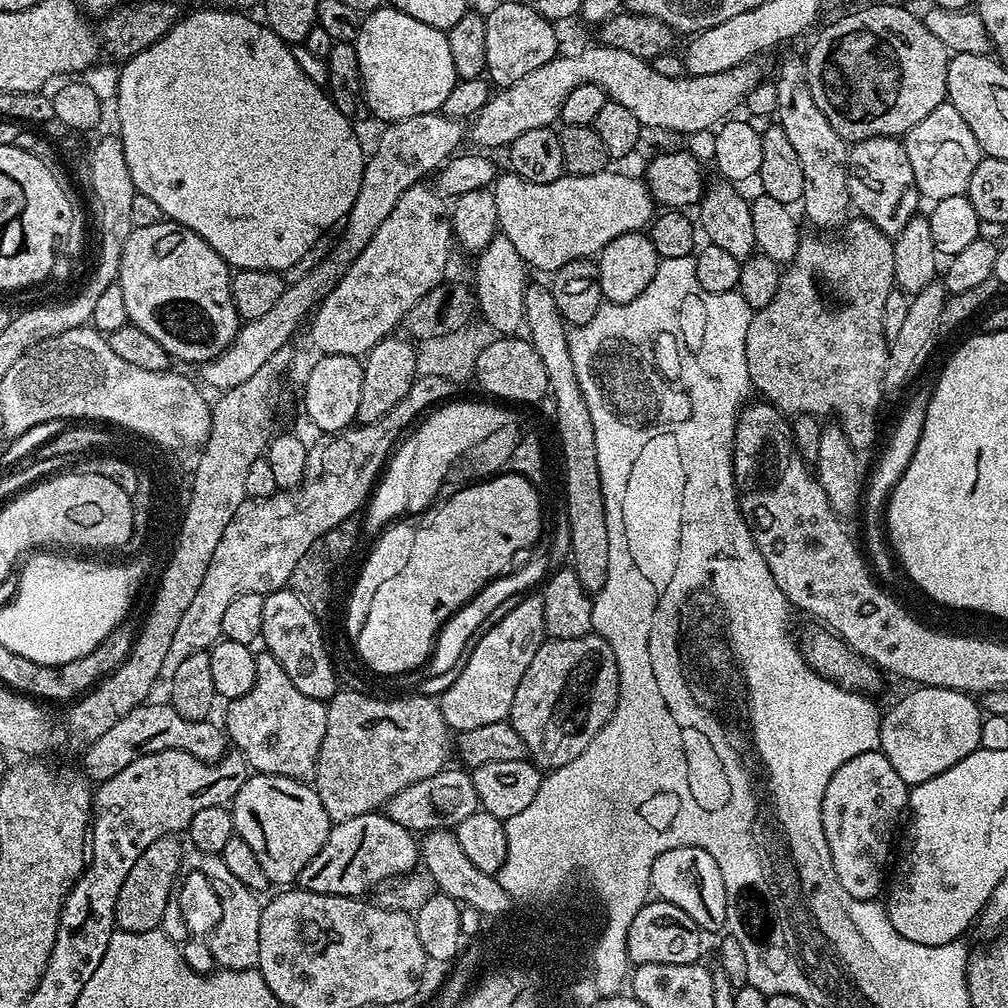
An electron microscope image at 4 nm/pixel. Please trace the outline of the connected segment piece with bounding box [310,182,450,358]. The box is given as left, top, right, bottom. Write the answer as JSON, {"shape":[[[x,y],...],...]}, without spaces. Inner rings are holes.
{"shape":[[[421,182],[412,188],[407,188],[403,192],[398,198],[394,210],[390,210],[390,214],[386,217],[386,222],[382,222],[382,226],[378,226],[374,238],[370,238],[366,250],[362,250],[362,254],[358,254],[358,258],[344,271],[344,275],[341,276],[340,281],[334,286],[332,293],[321,301],[316,308],[310,323],[312,322],[312,344],[317,348],[317,353],[325,356],[342,354],[343,356],[363,357],[376,343],[383,340],[386,336],[393,335],[397,331],[398,325],[404,319],[406,310],[410,310],[410,306],[414,306],[414,302],[418,302],[418,298],[422,298],[435,284],[439,284],[445,279],[444,267],[448,264],[448,240],[450,244],[450,220],[446,215],[446,204],[444,208],[443,202],[445,203],[445,201],[442,199],[441,193],[435,187],[429,186],[427,188],[426,185],[427,183]]]}

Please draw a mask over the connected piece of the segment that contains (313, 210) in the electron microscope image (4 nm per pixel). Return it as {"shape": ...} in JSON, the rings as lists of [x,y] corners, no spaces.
{"shape":[[[200,8],[189,16],[181,15],[171,30],[158,38],[158,42],[123,61],[114,101],[116,120],[120,123],[118,135],[136,191],[146,194],[146,198],[151,198],[156,205],[162,206],[167,219],[194,230],[194,234],[201,236],[233,269],[266,270],[284,274],[287,273],[287,268],[295,269],[296,264],[303,261],[308,256],[307,252],[319,242],[320,235],[336,223],[337,227],[354,206],[354,198],[358,198],[364,173],[366,148],[364,152],[359,138],[352,136],[353,121],[340,113],[323,87],[312,84],[295,62],[289,45],[279,40],[268,29],[267,23],[259,19],[251,20],[248,17],[251,15],[240,10],[227,11],[223,12],[220,8]]]}

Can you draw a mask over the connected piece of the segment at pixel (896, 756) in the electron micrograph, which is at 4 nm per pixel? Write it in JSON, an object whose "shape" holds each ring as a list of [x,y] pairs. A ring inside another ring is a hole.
{"shape":[[[953,688],[911,689],[880,721],[880,747],[885,758],[898,770],[898,778],[915,786],[950,770],[962,758],[980,747],[982,708],[971,695]]]}

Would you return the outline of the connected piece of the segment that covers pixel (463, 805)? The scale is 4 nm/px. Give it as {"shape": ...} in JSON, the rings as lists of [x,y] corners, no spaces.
{"shape":[[[458,766],[452,767],[447,767],[420,782],[412,783],[406,790],[392,796],[386,805],[388,817],[413,834],[423,834],[427,831],[453,829],[463,819],[479,811],[479,800],[471,773]]]}

